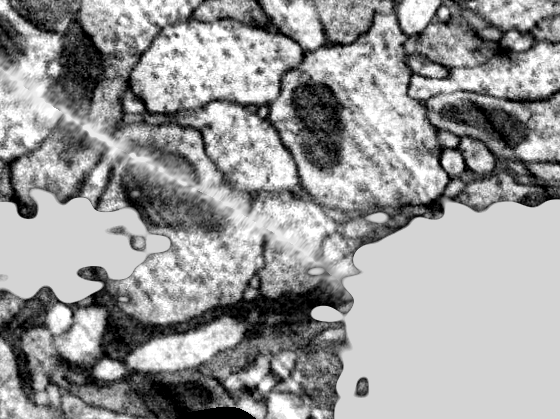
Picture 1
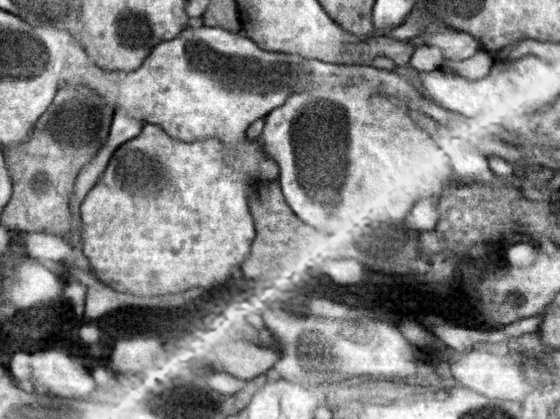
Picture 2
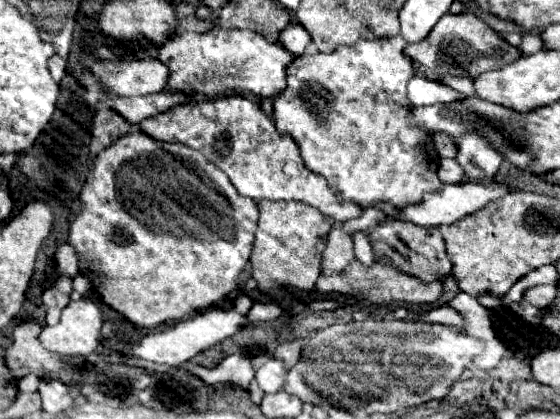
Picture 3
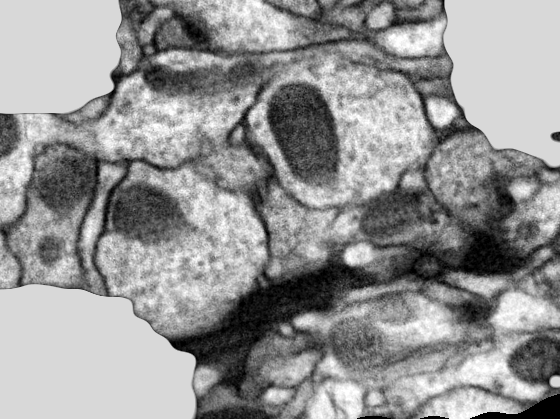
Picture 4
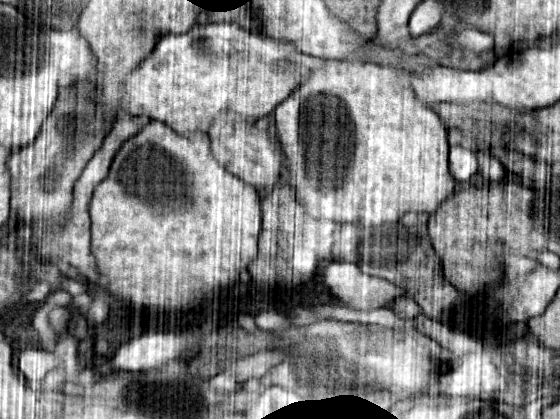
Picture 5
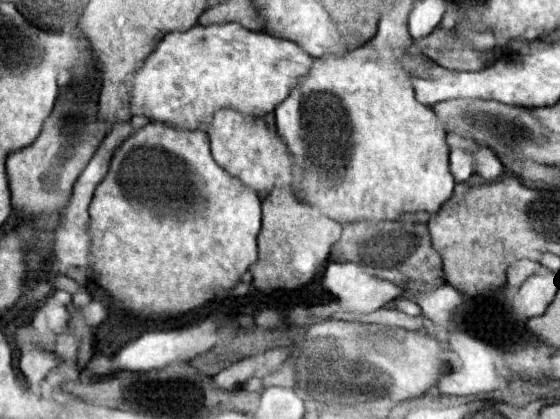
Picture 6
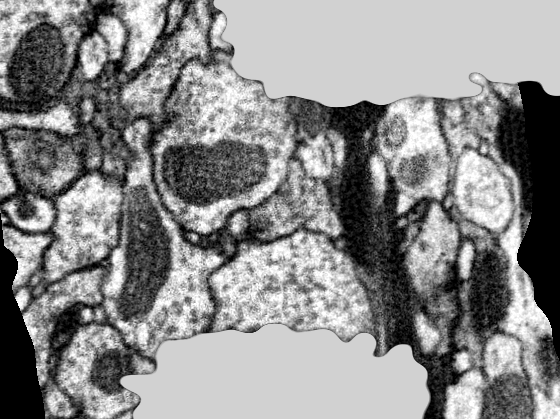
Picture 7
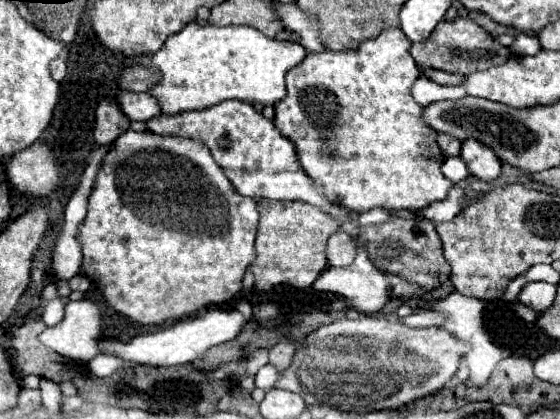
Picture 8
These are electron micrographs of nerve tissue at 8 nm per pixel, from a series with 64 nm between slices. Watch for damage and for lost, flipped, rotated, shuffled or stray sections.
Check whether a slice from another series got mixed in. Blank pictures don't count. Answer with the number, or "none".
none

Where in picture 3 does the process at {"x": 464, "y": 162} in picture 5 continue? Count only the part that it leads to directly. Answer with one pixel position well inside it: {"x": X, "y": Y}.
{"x": 451, "y": 172}

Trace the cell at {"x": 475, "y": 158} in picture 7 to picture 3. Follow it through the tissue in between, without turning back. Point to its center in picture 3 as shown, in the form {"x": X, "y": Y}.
{"x": 280, "y": 406}

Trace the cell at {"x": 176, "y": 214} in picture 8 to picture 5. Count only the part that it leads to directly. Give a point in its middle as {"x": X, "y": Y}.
{"x": 169, "y": 225}

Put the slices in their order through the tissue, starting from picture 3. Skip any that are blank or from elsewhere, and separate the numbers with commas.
3, 8, 1, 6, 5, 4, 2, 7

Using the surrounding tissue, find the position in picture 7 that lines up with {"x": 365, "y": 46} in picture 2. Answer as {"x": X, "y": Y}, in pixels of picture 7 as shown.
{"x": 103, "y": 138}

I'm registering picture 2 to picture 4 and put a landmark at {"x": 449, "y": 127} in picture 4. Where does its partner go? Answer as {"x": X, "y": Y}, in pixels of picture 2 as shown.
{"x": 471, "y": 176}

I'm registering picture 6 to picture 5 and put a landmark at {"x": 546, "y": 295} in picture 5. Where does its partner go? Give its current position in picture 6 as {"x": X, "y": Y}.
{"x": 546, "y": 295}

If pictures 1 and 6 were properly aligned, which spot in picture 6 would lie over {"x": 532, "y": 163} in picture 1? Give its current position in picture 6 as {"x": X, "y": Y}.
{"x": 538, "y": 168}

